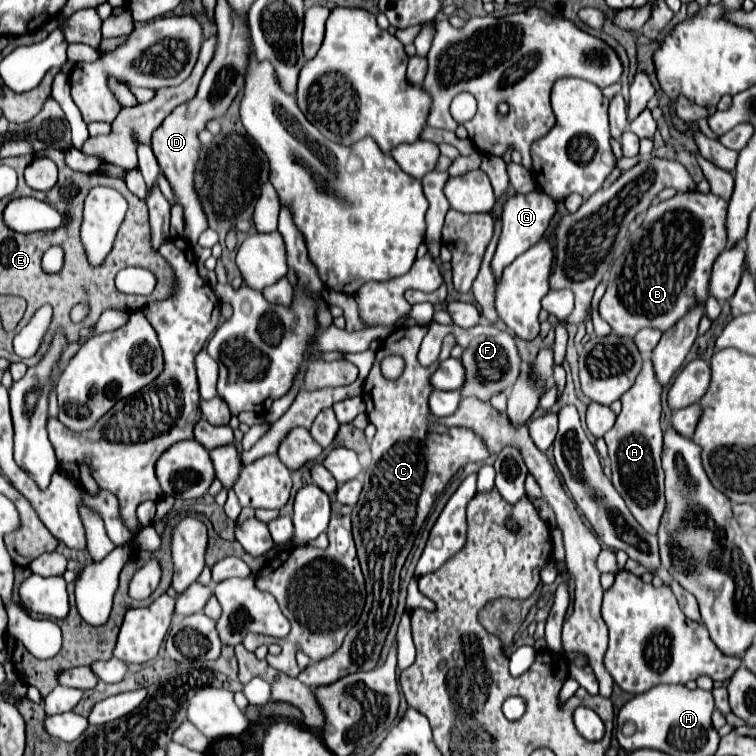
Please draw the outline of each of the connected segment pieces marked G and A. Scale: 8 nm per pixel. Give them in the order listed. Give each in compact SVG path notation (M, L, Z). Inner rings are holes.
M535 190L529 194L511 194L511 198L503 208L503 216L501 216L503 228L501 228L495 256L491 260L491 272L495 280L501 280L501 272L507 268L507 264L513 262L517 256L521 256L525 250L529 250L545 234L553 214L555 214L555 200L543 192Z
M645 360L641 374L635 384L621 396L623 410L617 416L615 426L605 434L609 448L613 486L623 496L633 518L645 528L645 532L657 534L661 516L665 512L665 494L663 494L663 468L661 468L661 448L663 448L663 430L661 430L661 386L655 380L651 360Z

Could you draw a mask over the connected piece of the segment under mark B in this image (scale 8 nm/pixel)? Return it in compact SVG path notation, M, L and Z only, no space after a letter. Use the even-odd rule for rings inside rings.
M677 192L665 202L653 202L643 224L629 236L623 254L615 260L605 296L599 304L601 318L619 336L633 338L641 328L667 330L697 304L709 298L711 266L725 248L727 202L715 194Z

